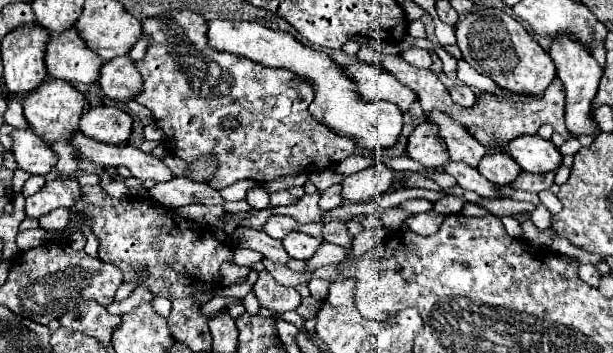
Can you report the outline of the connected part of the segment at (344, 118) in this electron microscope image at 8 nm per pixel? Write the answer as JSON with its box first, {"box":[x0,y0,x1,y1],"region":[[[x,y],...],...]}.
{"box":[208,20,402,152],"region":[[[214,20],[210,22],[208,30],[208,44],[214,50],[232,52],[238,56],[246,56],[258,64],[270,66],[270,68],[286,68],[298,76],[310,78],[310,84],[316,92],[314,102],[310,104],[310,114],[328,126],[338,136],[346,136],[352,140],[358,140],[356,146],[366,148],[370,152],[384,152],[392,148],[398,142],[398,136],[402,134],[402,110],[398,110],[392,102],[364,102],[356,94],[354,82],[346,78],[346,74],[340,70],[336,62],[332,62],[326,54],[304,46],[294,40],[288,32],[276,32],[270,28],[264,28],[256,22],[240,22],[240,20]]]}

